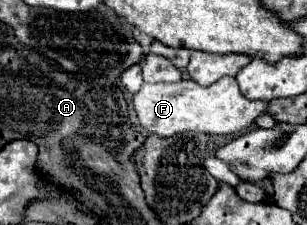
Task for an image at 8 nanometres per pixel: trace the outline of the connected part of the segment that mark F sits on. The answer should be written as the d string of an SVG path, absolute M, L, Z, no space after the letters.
M224 76L210 86L200 86L194 80L180 80L176 84L144 84L134 96L134 110L140 124L158 136L174 136L178 132L206 132L206 134L240 134L248 130L256 118L268 112L268 102L248 100L240 94L234 76Z

